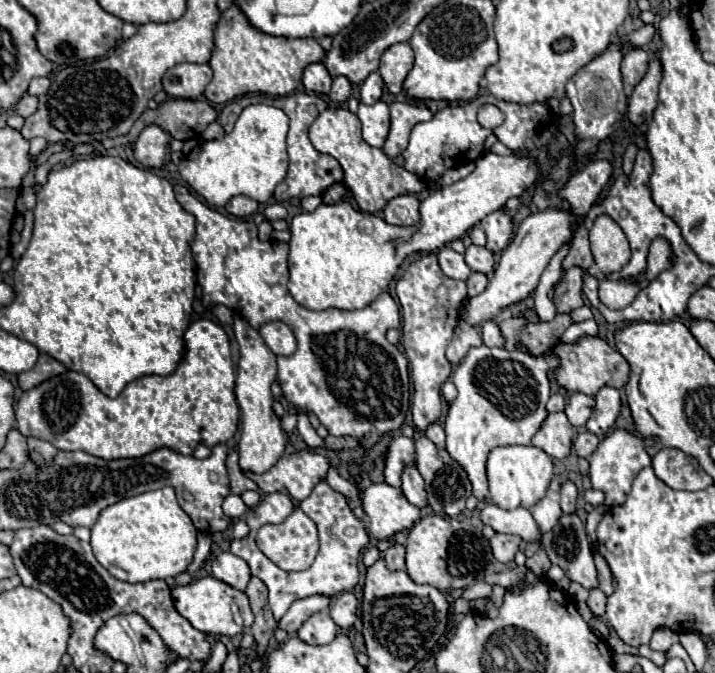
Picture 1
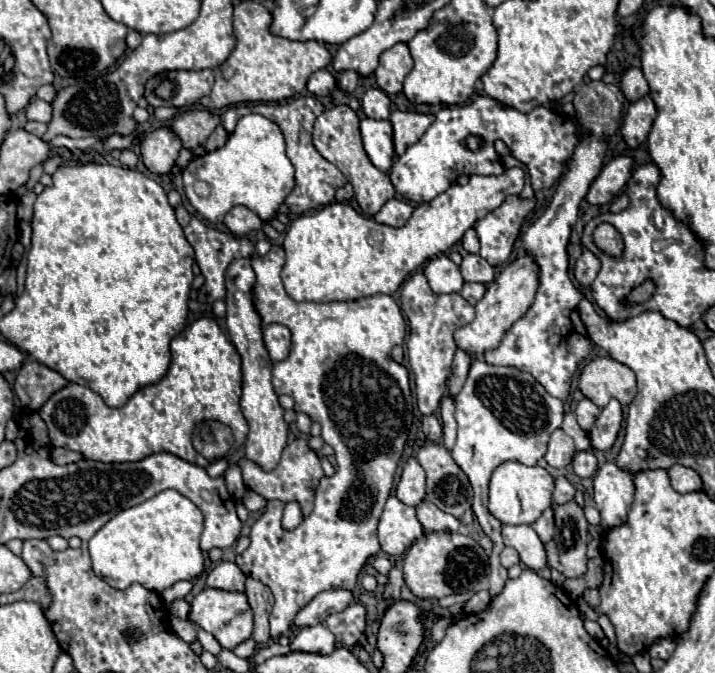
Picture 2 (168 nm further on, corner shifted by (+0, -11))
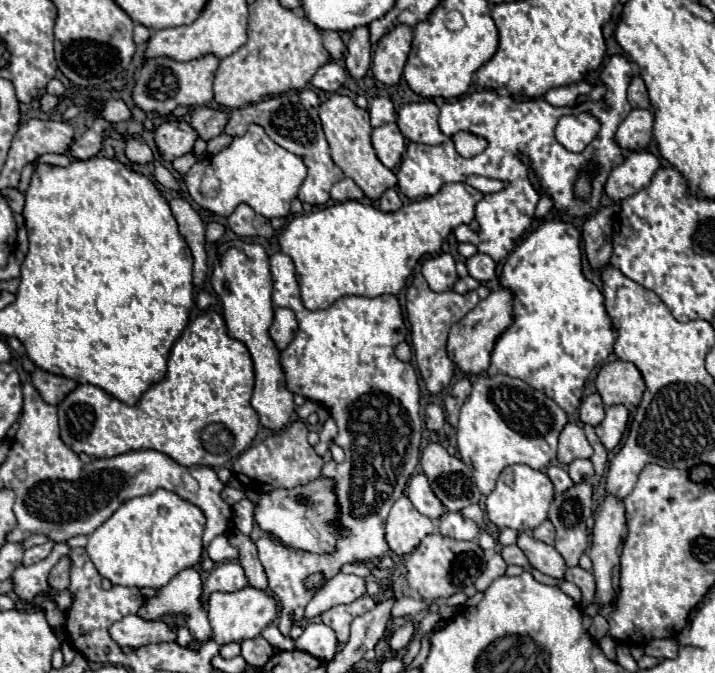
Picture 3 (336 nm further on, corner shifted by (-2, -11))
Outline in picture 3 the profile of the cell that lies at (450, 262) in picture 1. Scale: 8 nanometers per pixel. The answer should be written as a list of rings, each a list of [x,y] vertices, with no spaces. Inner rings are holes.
[[[437,254],[437,256],[423,260],[421,272],[433,292],[451,290],[459,278],[455,270],[455,260],[451,254]]]

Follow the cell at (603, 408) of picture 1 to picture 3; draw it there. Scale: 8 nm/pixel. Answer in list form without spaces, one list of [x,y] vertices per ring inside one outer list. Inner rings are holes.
[[[623,404],[607,408],[607,414],[605,414],[603,422],[595,428],[599,440],[603,442],[603,446],[607,450],[613,450],[621,442],[623,432],[627,430],[627,422],[629,422],[629,412]]]

